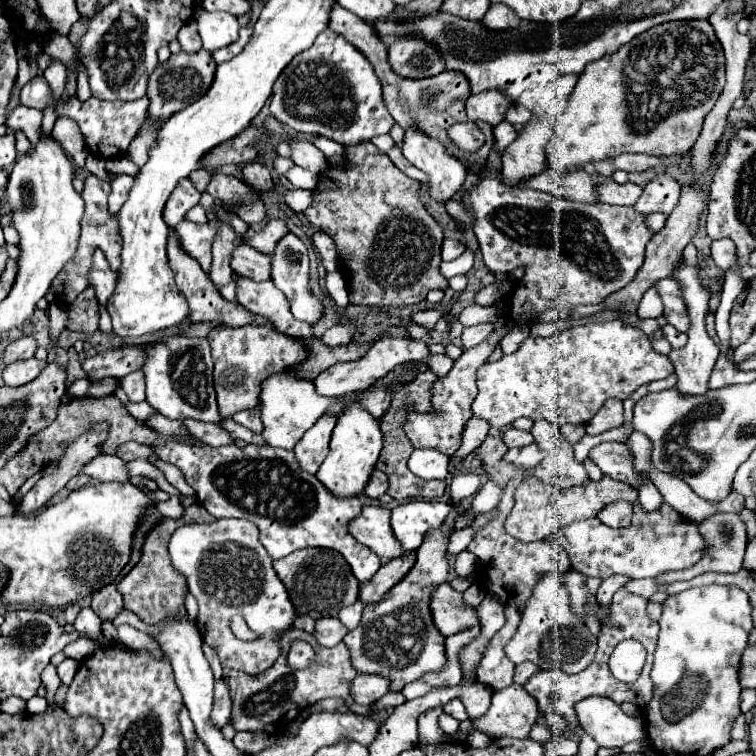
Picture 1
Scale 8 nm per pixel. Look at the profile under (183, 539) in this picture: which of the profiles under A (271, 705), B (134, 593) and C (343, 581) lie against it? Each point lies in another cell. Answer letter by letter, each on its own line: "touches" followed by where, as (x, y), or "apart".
A: touches (247, 673)
B: touches (169, 553)
C: touches (284, 587)

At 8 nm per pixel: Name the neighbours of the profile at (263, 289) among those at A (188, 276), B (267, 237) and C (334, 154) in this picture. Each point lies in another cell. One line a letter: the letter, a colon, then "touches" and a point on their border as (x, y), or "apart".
A: touches (251, 313)
B: apart
C: apart

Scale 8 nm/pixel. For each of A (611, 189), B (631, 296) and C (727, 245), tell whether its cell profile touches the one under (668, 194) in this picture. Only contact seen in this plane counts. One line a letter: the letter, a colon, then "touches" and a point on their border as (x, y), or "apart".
A: touches (639, 197)
B: touches (678, 200)
C: apart

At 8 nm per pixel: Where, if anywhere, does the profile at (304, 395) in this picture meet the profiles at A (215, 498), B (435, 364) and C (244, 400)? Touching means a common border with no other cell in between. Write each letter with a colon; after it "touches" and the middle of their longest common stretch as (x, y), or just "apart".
A: touches (279, 447)
B: touches (321, 394)
C: touches (265, 380)

